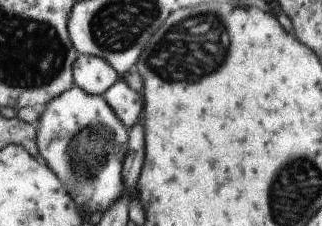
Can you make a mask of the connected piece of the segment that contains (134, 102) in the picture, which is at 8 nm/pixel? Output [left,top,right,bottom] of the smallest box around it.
[106,79,144,128]

